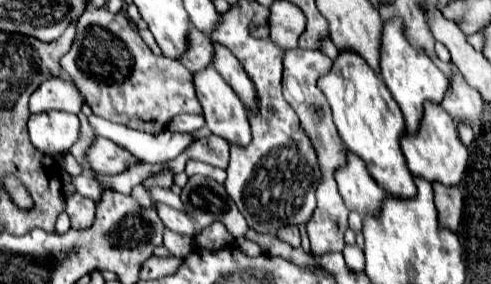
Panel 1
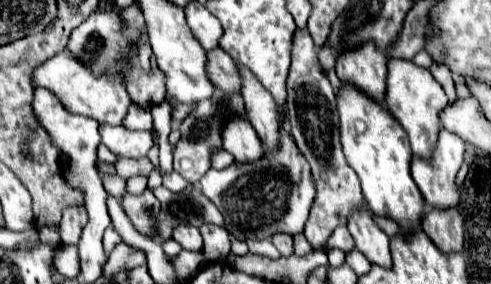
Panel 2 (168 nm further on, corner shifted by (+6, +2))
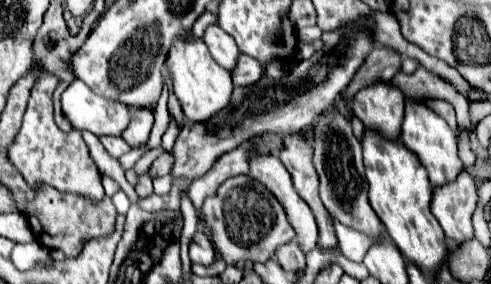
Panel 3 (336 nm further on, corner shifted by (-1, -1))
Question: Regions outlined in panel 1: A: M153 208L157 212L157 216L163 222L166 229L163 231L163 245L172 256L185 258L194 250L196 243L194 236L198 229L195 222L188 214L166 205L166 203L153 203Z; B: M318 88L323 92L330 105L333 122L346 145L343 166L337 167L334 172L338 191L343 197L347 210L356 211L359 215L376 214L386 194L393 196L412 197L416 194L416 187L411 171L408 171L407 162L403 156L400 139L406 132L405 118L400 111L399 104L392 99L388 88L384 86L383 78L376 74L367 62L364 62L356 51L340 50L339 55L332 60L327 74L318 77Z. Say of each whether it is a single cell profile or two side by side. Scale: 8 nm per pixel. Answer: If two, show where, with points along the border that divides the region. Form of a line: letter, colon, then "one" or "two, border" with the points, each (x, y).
A: two, border (166, 229), (180, 233), (193, 237)
B: two, border (346, 148), (362, 160), (370, 176), (386, 193)

